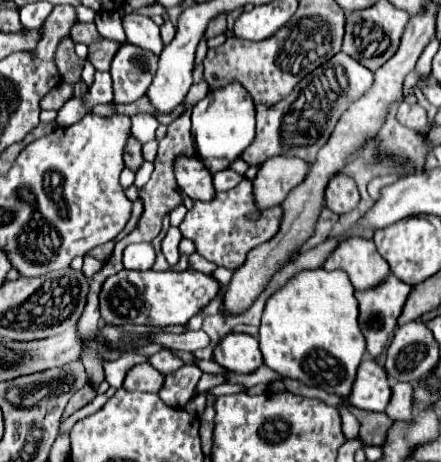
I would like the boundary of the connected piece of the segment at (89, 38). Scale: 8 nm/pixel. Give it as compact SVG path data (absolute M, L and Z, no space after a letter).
M75 23L73 31L71 31L71 39L73 41L83 41L85 45L99 41L99 33L95 29L95 23Z

